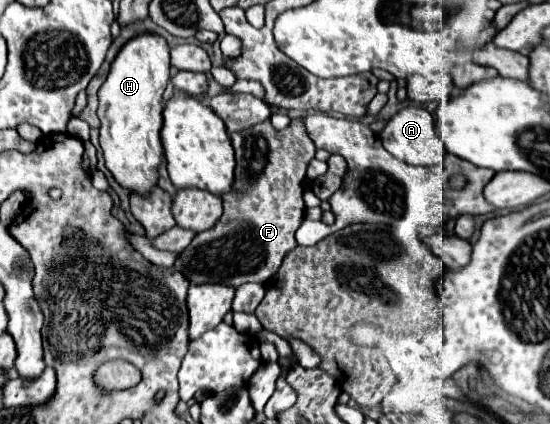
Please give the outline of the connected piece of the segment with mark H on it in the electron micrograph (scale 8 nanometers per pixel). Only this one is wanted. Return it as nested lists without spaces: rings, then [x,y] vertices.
[[[155,32],[139,34],[127,40],[111,62],[107,80],[99,88],[99,120],[101,120],[101,148],[105,166],[115,180],[129,192],[149,194],[157,184],[157,166],[161,162],[163,146],[159,138],[163,90],[171,78],[169,44]]]

